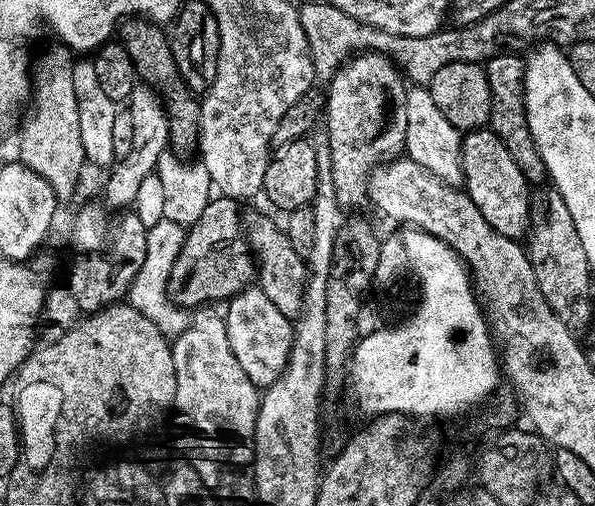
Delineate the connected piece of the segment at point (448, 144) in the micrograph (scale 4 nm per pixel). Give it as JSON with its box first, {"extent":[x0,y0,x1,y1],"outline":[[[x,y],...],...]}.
{"extent":[405,86,464,186],"outline":[[[411,86],[406,89],[405,102],[405,152],[410,160],[417,162],[429,174],[441,178],[446,184],[456,186],[464,183],[463,179],[463,141],[458,128],[441,114],[437,102],[433,102],[430,87]]]}

